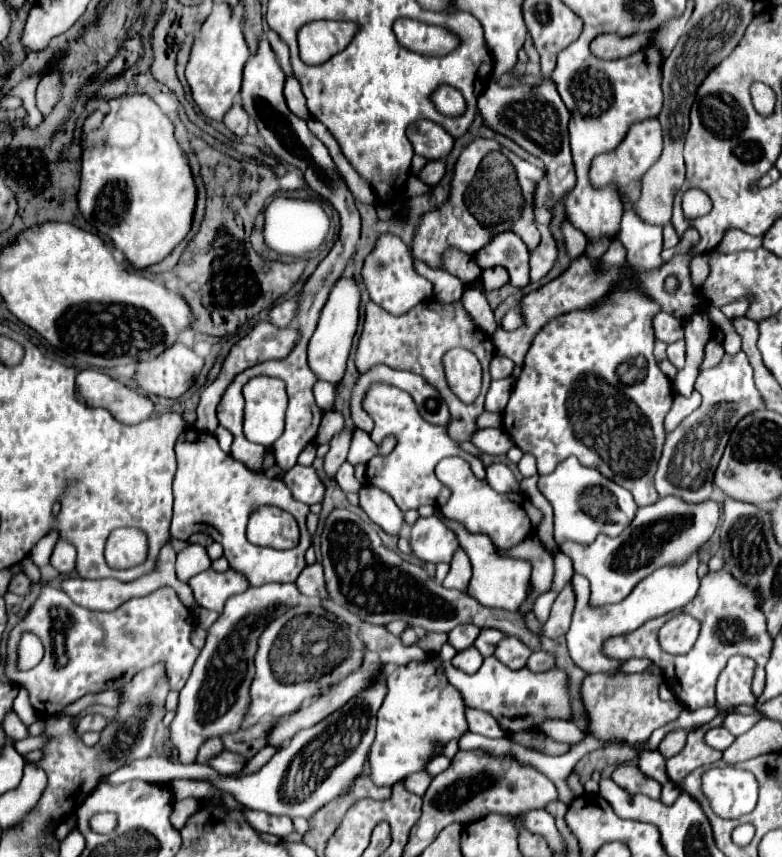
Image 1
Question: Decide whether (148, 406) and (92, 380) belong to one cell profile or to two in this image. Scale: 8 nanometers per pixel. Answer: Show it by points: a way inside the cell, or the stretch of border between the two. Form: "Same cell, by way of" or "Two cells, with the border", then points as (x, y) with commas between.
Same cell, by way of (120, 393)

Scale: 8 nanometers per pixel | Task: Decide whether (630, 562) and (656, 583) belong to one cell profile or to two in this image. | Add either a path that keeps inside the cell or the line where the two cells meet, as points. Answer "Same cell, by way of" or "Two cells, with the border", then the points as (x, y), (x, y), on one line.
Two cells, with the border (599, 607), (623, 601), (640, 581), (649, 577), (653, 572), (667, 566), (685, 565), (685, 562), (694, 553), (699, 552)

